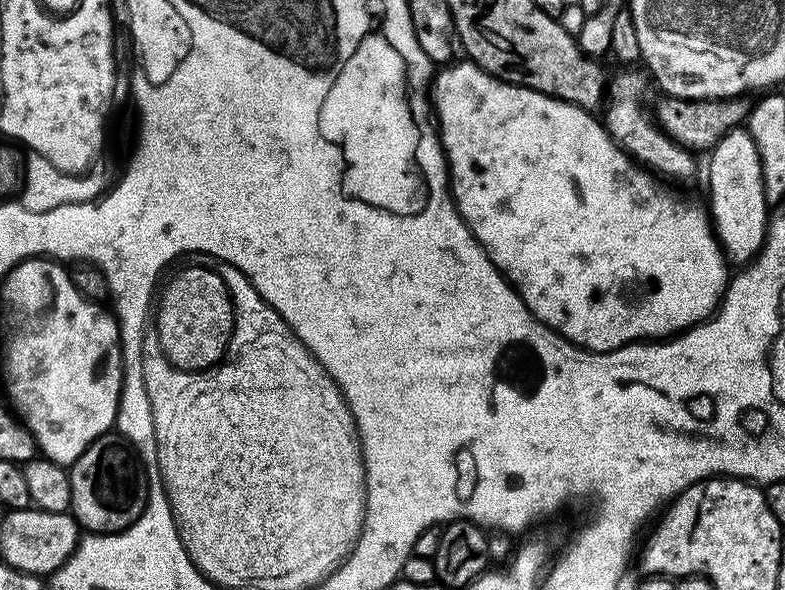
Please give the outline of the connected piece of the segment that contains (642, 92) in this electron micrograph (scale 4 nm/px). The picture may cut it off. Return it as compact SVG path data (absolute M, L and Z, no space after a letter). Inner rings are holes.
M643 71L641 72L620 72L613 80L611 77L606 88L608 101L603 109L605 112L604 116L602 115L602 123L612 135L612 139L637 165L643 166L665 181L688 180L696 172L697 157L689 149L682 147L677 140L669 138L657 124L655 115L649 109L648 112L644 109L650 80Z

